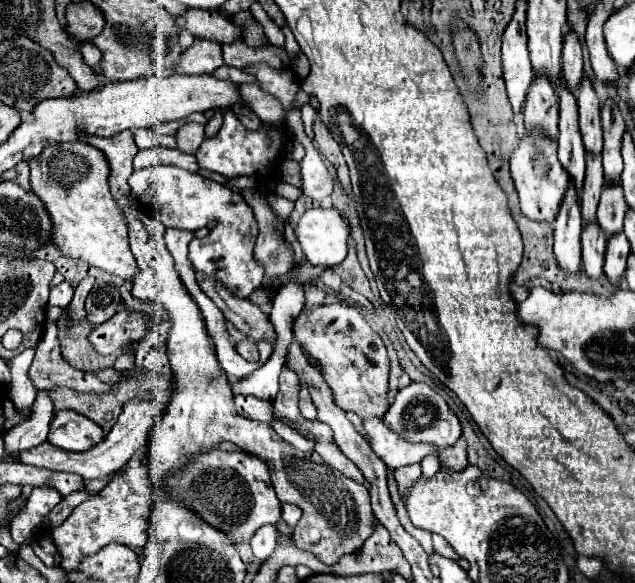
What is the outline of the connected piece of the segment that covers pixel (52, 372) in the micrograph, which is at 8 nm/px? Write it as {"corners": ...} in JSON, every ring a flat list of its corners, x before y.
{"corners":[[53,321,45,325,45,335,41,337,33,365,29,369,29,379,39,391,54,387,71,387,75,391,103,394,110,390,110,386,102,383,95,374,75,369,61,359,57,327]]}

